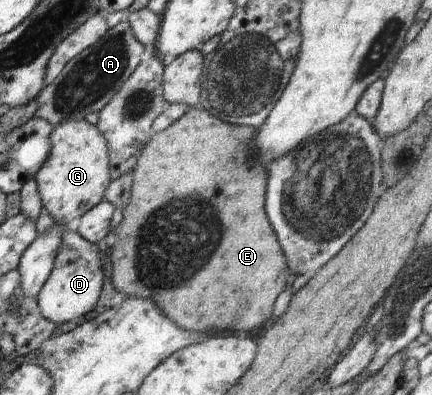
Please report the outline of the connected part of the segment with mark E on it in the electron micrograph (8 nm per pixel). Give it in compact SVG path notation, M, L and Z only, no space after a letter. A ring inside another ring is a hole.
M203 108L191 109L179 120L171 123L165 130L159 131L151 137L147 146L141 151L133 174L133 198L127 207L122 210L123 218L115 228L114 239L116 242L111 246L113 277L112 282L114 288L119 292L125 292L126 296L145 297L147 300L154 302L155 306L169 319L183 330L195 332L211 332L214 334L237 332L251 332L259 326L264 326L265 322L273 316L273 306L275 306L275 298L279 298L279 294L286 289L287 279L290 278L291 270L287 266L287 259L279 241L277 234L273 232L273 227L265 214L265 195L266 195L266 178L268 172L266 165L257 156L257 150L253 148L252 141L249 137L256 133L255 128L233 125L219 120L213 114L209 114ZM171 202L191 202L191 206L195 206L197 212L155 212L155 210L165 210Z

